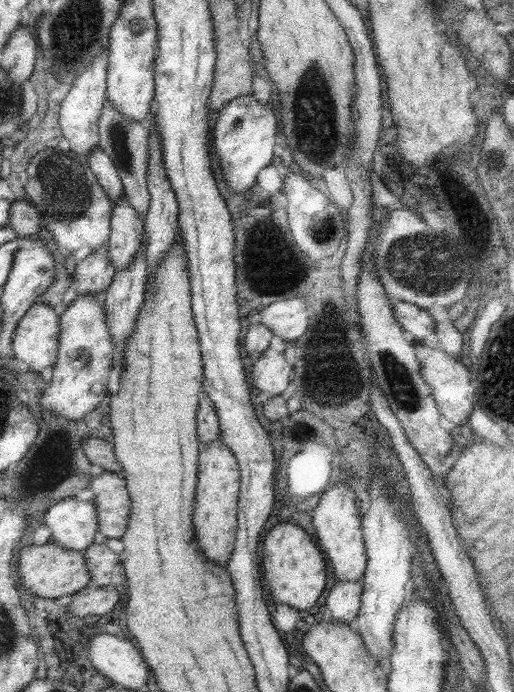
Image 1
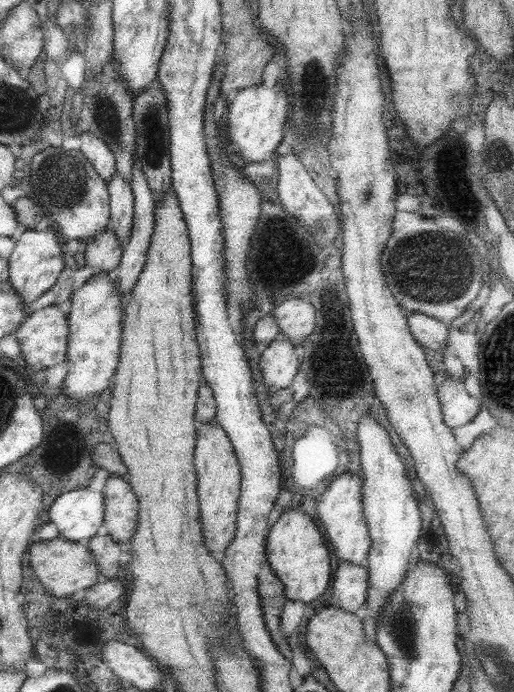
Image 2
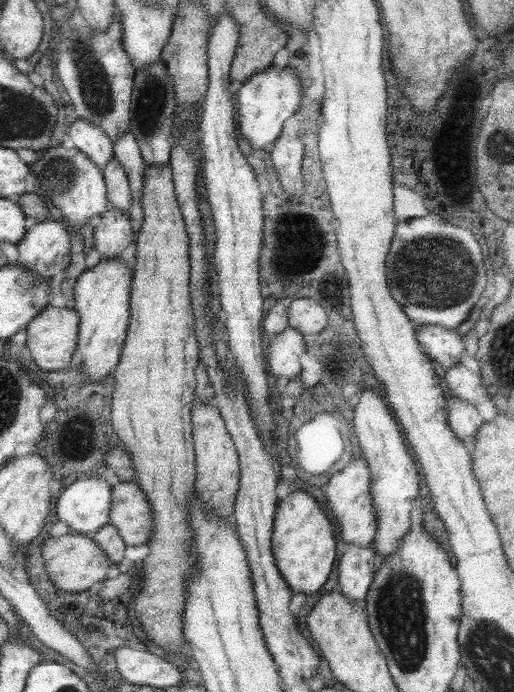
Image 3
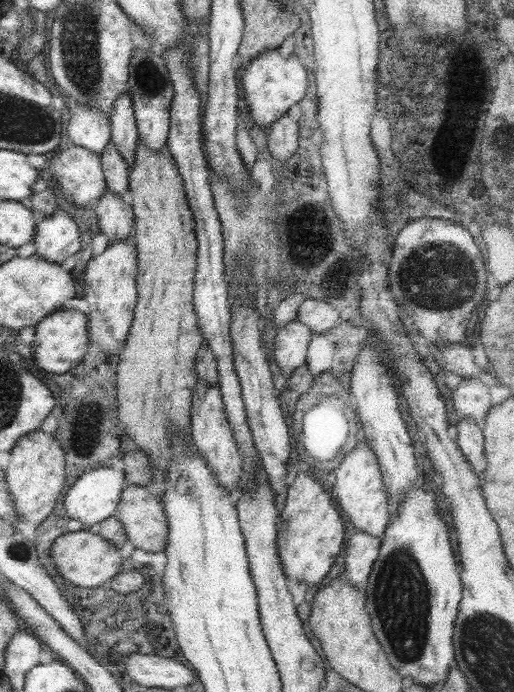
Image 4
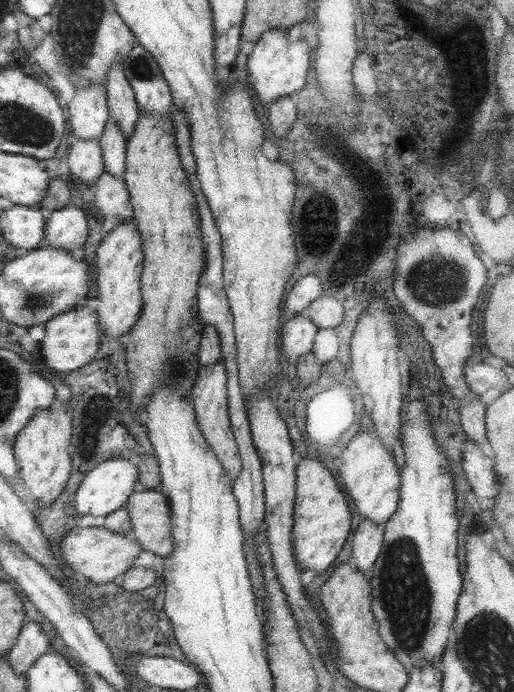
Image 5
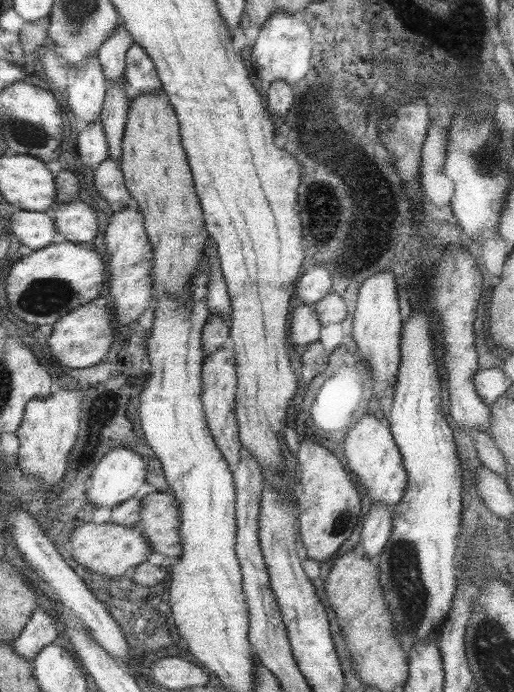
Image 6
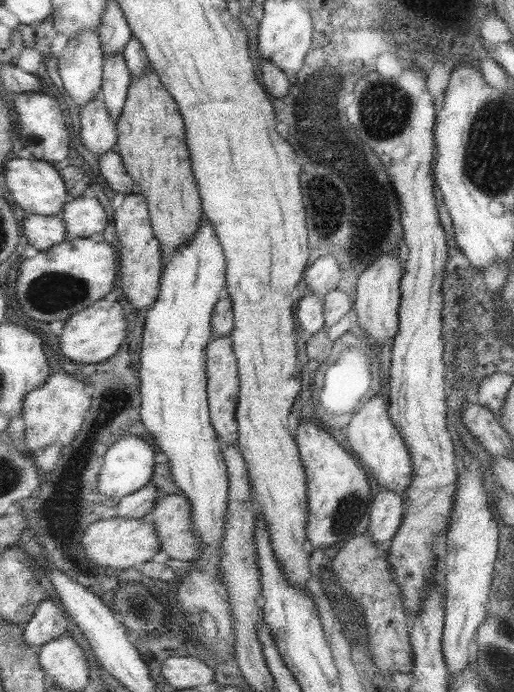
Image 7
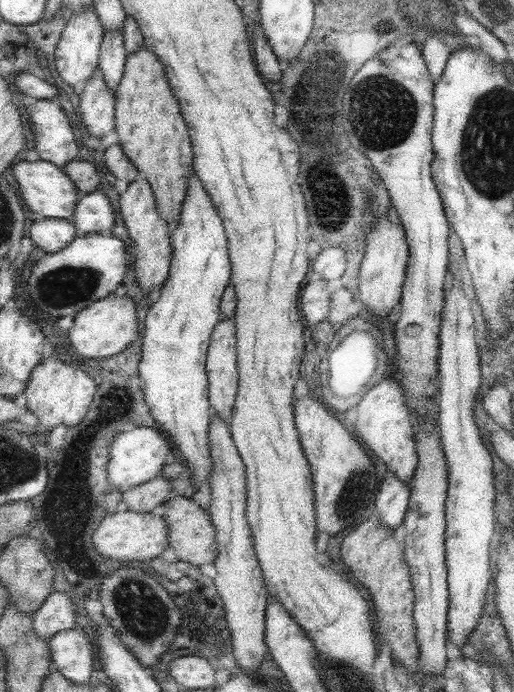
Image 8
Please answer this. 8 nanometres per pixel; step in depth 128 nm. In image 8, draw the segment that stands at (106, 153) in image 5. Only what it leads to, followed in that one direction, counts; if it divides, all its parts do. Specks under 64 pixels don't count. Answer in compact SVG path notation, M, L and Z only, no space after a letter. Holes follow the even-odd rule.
M121 30L104 32L98 52L98 70L109 93L115 93L121 81L123 64L127 55L120 32Z

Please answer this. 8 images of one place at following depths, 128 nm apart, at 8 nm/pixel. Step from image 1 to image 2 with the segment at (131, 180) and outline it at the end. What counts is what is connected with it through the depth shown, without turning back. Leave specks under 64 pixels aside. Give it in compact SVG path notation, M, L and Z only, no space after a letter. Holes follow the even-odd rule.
M112 56L103 65L101 74L91 79L84 79L76 89L74 108L76 110L74 114L79 122L78 128L83 128L95 138L99 138L110 149L111 154L114 154L116 172L129 183L133 161L136 158L135 125L131 116L132 100L119 79L119 69Z

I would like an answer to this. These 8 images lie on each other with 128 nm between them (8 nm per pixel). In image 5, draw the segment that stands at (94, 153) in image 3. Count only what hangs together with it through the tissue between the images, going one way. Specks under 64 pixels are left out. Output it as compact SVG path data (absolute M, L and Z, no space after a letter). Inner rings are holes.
M104 87L74 88L73 97L66 105L70 136L83 141L98 141L108 119Z

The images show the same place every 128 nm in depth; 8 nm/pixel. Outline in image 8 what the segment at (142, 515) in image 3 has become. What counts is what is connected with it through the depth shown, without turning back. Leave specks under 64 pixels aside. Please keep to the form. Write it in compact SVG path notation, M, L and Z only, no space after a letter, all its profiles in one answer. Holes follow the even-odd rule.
M184 496L167 497L162 505L164 508L162 518L167 527L167 546L173 550L177 561L187 562L196 567L213 562L213 558L217 556L217 545L208 513L192 499Z

